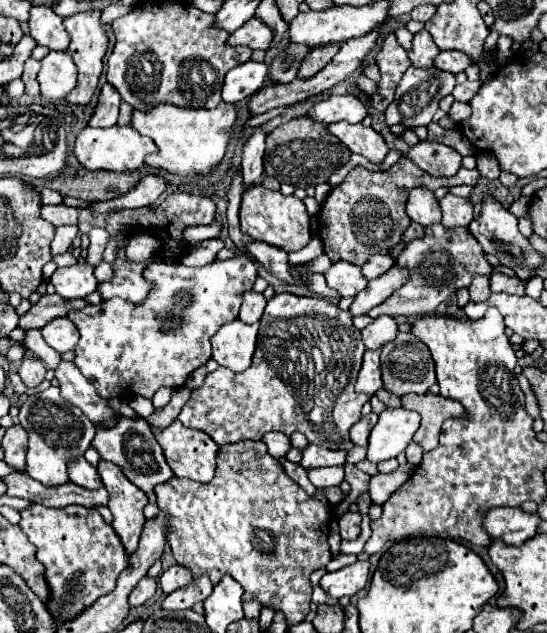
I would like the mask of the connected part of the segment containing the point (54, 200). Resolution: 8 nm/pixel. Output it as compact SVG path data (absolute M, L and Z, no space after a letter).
M33 186L33 190L39 192L39 198L41 198L43 204L61 204L61 202L63 202L63 196L61 196L57 190L39 188L39 186Z

